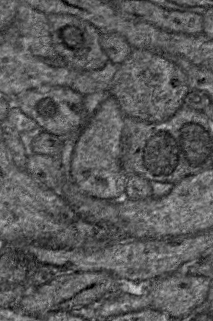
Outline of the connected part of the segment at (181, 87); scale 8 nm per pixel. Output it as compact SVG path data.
M134 49L119 65L110 89L124 116L152 123L171 118L183 106L189 92L188 77L183 70L162 54L146 49Z

